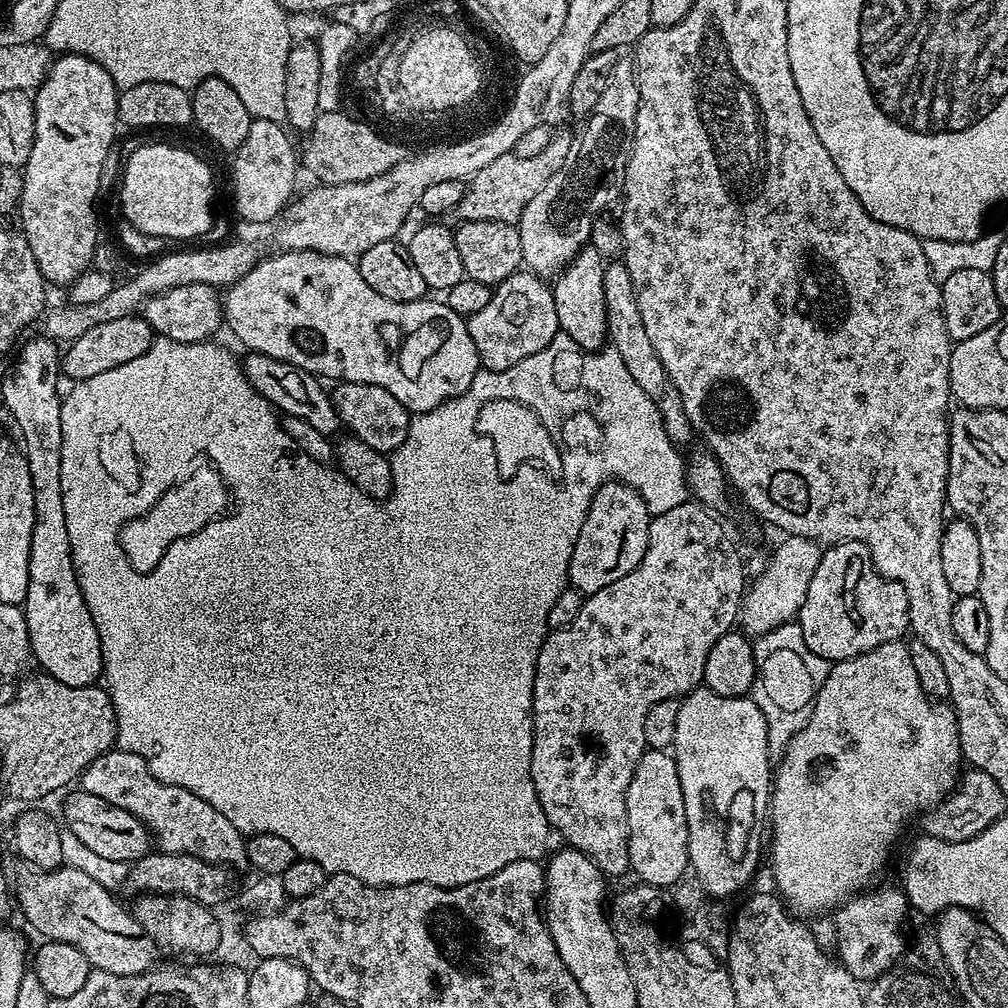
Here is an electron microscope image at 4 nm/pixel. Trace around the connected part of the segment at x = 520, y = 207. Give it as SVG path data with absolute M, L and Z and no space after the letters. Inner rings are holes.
M553 131L552 140L542 150L542 154L534 154L534 158L518 158L514 154L494 158L490 166L482 166L476 175L467 181L462 202L455 210L455 215L461 221L473 220L484 222L506 222L516 224L522 218L526 204L531 202L536 194L553 183L559 173L562 162L569 160L568 155L574 146L574 136L568 132Z

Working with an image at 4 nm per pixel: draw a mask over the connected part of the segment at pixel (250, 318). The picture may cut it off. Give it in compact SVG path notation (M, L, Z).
M283 250L275 253L269 260L261 259L252 267L236 284L227 289L223 297L224 318L227 327L232 327L232 332L245 344L245 349L270 354L270 358L278 358L282 362L290 362L295 368L301 368L311 372L317 378L329 376L332 382L347 382L350 384L373 384L382 386L382 390L390 390L398 402L408 409L409 413L428 412L435 413L436 407L445 404L448 400L460 396L474 382L477 372L481 371L482 365L478 358L478 350L470 338L468 321L460 316L446 302L440 304L433 298L415 300L414 302L394 302L390 298L382 298L378 290L370 290L366 286L366 278L362 278L359 267L351 259L342 256L323 256L320 252L286 252Z

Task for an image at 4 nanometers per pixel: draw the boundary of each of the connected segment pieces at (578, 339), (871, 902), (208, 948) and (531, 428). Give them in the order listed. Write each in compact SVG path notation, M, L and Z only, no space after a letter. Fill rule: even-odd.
M591 246L581 247L571 263L565 265L551 285L560 332L568 335L578 347L584 348L587 352L594 353L604 348L608 340L606 298L602 294L605 263L605 257L600 256L598 250L594 250Z
M896 890L889 896L868 896L857 894L835 909L834 917L841 924L836 932L836 948L839 959L845 968L860 982L871 982L883 976L896 963L905 951L906 943L896 928L887 928L884 924L900 924L904 915L910 912L910 905L903 891Z
M137 895L136 905L131 905L130 911L136 917L137 929L147 936L161 949L169 948L172 952L189 952L192 956L204 956L212 952L220 944L220 924L212 917L213 909L188 896L175 895Z
M495 397L493 401L479 404L472 433L478 437L490 438L493 467L496 467L499 483L512 484L512 480L516 480L521 470L541 473L554 482L561 481L564 476L565 465L556 437L546 428L538 414L526 405L504 397Z

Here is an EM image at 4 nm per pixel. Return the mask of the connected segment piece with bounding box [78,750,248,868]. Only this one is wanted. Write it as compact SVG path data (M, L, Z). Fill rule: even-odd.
M113 750L102 754L78 777L81 789L138 818L148 827L155 847L161 852L181 852L204 859L208 863L240 868L248 864L246 836L232 825L226 814L218 814L210 802L202 802L198 794L177 784L167 784L150 774L144 757Z

